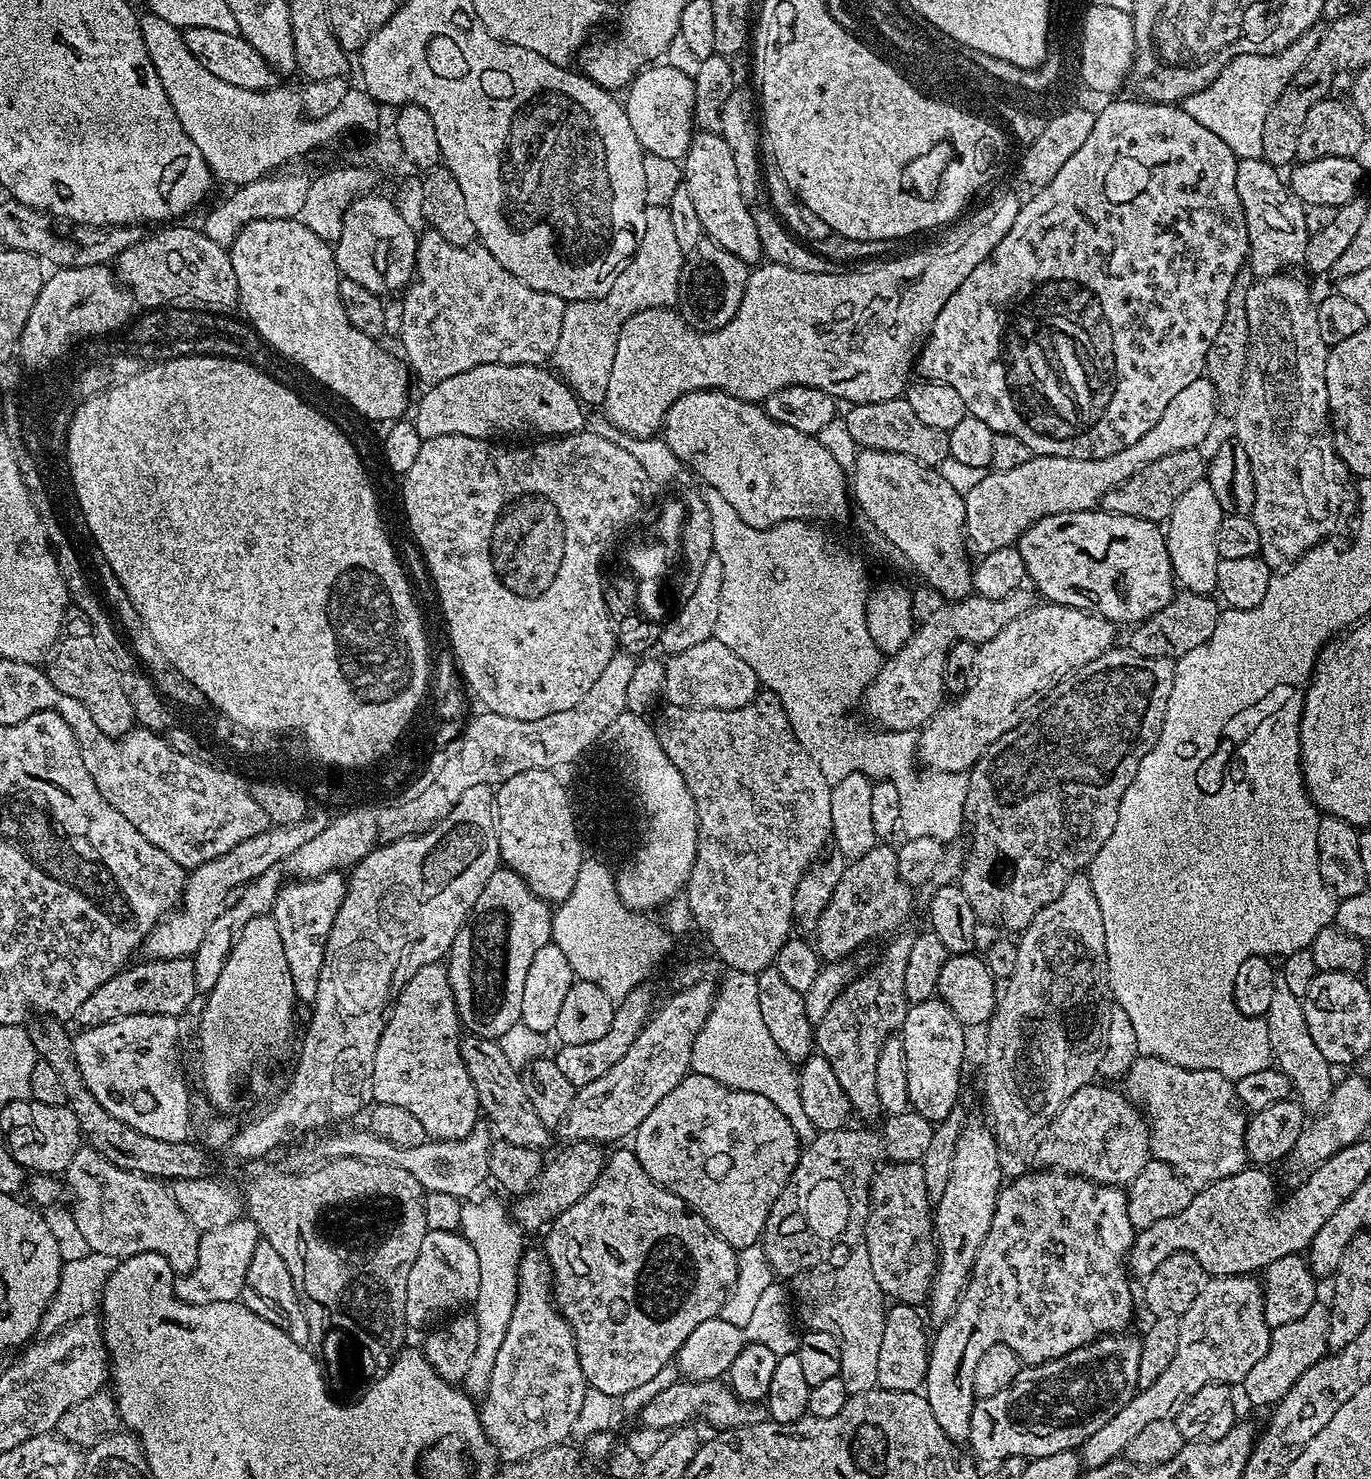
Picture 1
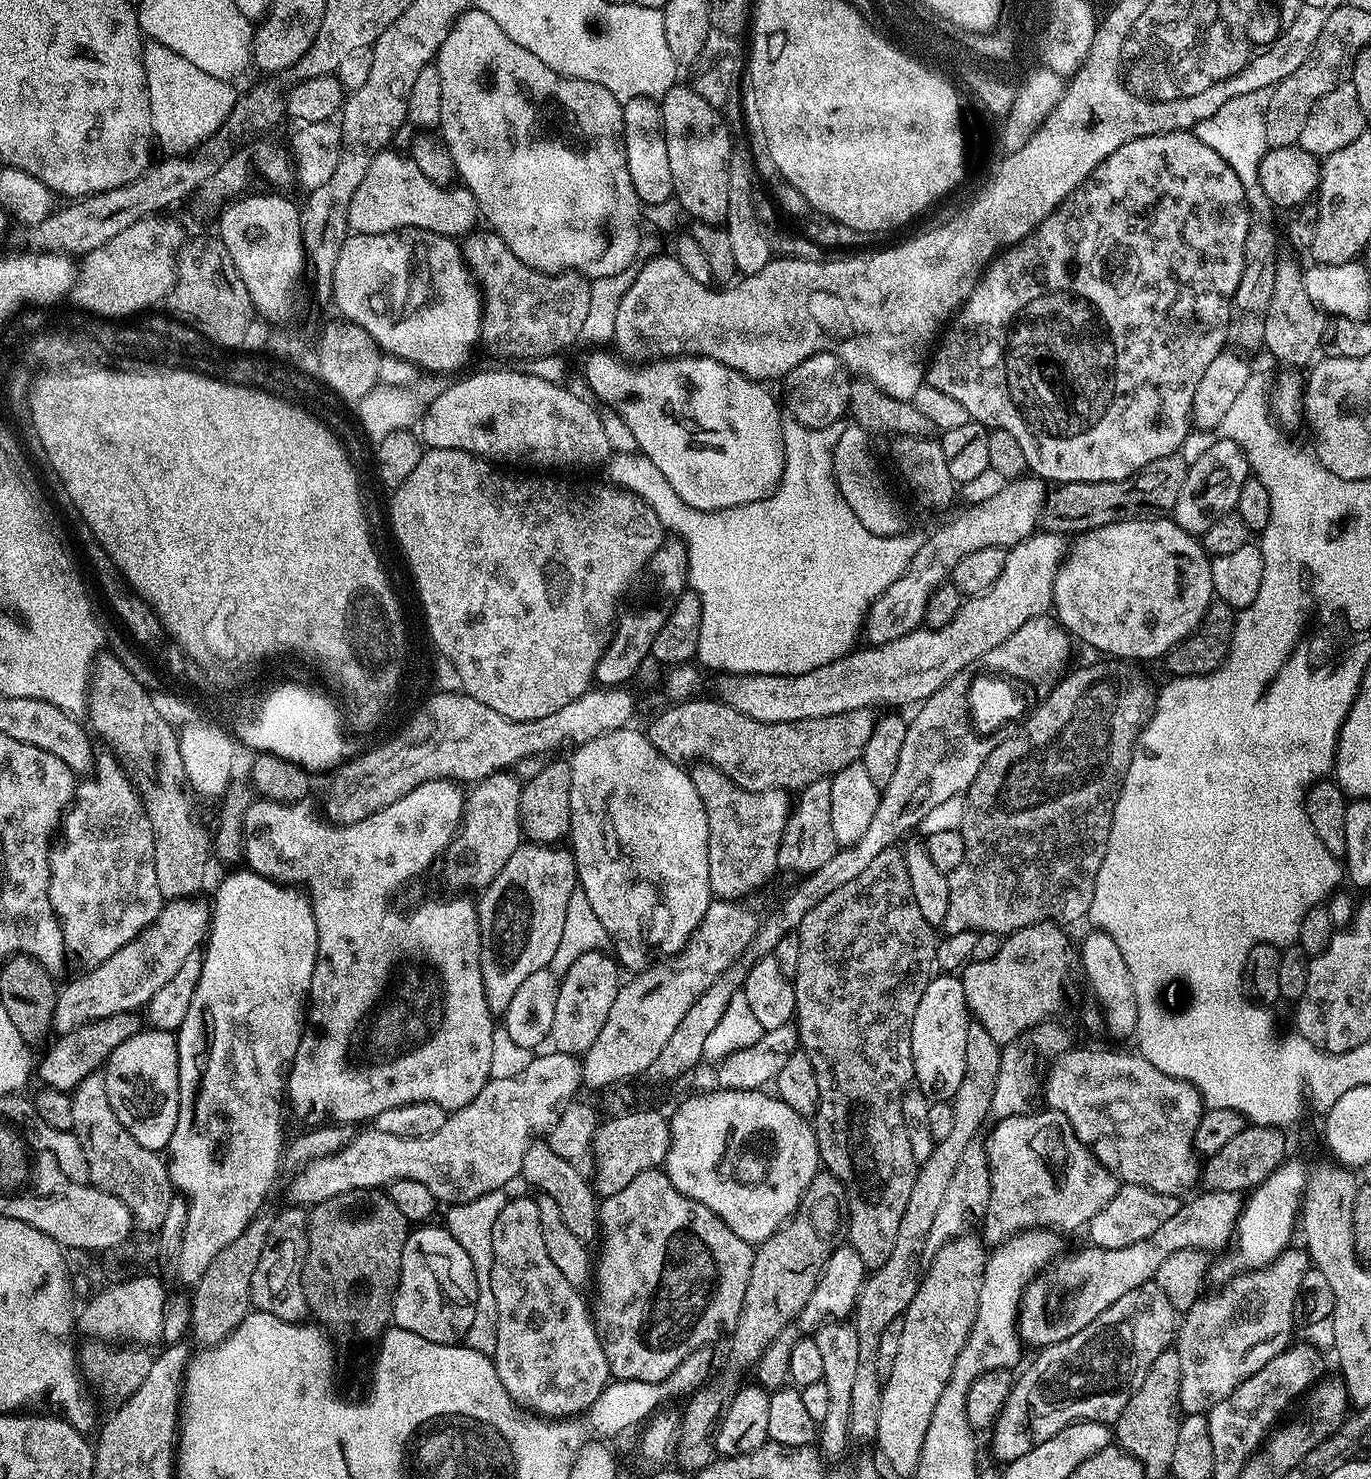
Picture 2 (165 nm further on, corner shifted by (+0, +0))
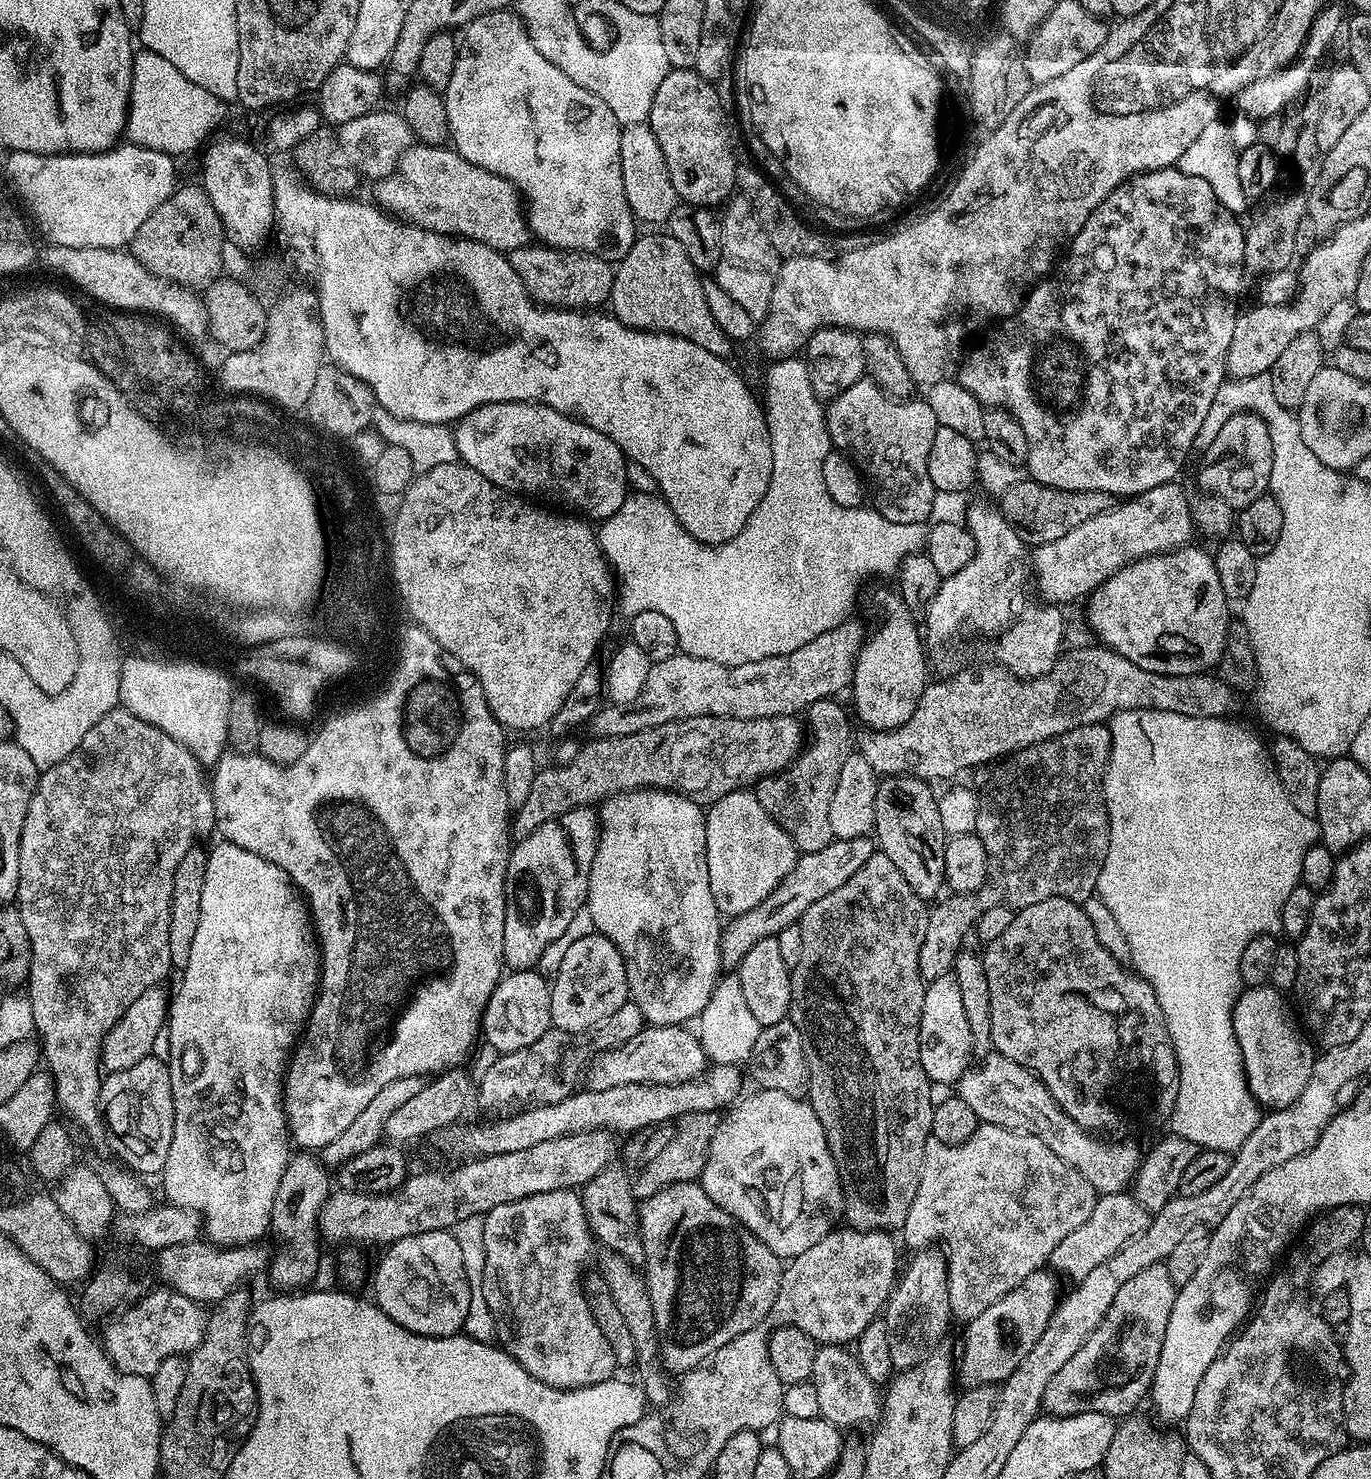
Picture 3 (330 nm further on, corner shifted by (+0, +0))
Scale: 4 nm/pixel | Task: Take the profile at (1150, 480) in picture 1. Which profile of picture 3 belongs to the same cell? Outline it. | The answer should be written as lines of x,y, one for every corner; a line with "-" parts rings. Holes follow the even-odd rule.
1025,478
998,497
998,507
1006,522
1010,522
1010,530
1018,534
1020,541
1026,546
1035,546
1054,542
1054,538
1062,538
1062,534
1074,530
1074,526
1082,526
1082,522
1090,522
1090,518
1098,518
1098,514
1109,512
1114,507
1114,498
1108,492
1058,490
1054,486

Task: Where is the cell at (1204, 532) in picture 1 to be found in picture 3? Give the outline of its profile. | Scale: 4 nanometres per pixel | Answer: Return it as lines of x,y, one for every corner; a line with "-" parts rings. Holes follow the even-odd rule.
1239,412
1224,422
1222,430
1210,442
1210,446
1203,449
1205,468
1200,472
1200,485
1203,491
1222,498
1227,504
1237,510
1250,506
1254,498
1265,495
1268,492
1268,484
1272,480
1272,443
1270,442
1270,430
1266,422
1257,412

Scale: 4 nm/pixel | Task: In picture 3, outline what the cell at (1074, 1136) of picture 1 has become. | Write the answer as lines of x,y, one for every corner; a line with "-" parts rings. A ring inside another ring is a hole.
980,1122
974,1134
961,1144
925,1140
918,1194
910,1202
902,1235
905,1246
911,1250
928,1250
936,1243
941,1244
948,1266
949,1310
956,1320
967,1322
994,1306
998,1298
1030,1278
1030,1274
1041,1271
1048,1264
1054,1246
1090,1218
1097,1199
1096,1188
1078,1170
1062,1162
1046,1142
1026,1132
1012,1132
997,1124

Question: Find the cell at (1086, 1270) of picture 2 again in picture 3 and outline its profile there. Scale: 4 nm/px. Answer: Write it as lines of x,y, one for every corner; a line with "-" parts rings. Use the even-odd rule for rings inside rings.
1048,1270
1030,1274
1030,1278
1023,1280
1018,1287
998,1298
994,1306
982,1310
978,1318
967,1321
964,1349
954,1368
955,1379
959,1383
961,1380
965,1389
977,1388
983,1384
999,1385
1014,1371
1018,1362
1030,1354
1034,1342
1042,1338
1042,1330
1046,1330
1050,1318
1056,1312
1058,1295
1056,1296
1055,1278
1057,1279

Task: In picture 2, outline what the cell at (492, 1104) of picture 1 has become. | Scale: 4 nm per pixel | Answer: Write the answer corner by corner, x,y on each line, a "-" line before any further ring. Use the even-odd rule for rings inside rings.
536,1140
527,1148
523,1158
521,1179
538,1189
541,1195
548,1196
558,1206
566,1226
584,1243
593,1243
599,1235
599,1201
593,1185
585,1173
574,1169
570,1162
563,1161
551,1150
547,1141

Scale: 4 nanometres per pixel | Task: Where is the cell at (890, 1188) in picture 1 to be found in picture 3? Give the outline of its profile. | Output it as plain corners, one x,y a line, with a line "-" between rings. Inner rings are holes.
879,850
873,851
870,862
866,862
866,866
862,866
862,870
858,870
858,874
854,874
854,878
850,878
843,886
838,886
838,890
830,890
830,894
826,894
826,898
818,898
818,902
814,902
814,906
810,906
804,911
799,918
800,933
802,934
802,954
798,954
798,966
790,969
792,977
792,985
790,986
790,1006
788,1014
793,1026
798,1030
798,1034
802,1034
802,1054
806,1054
806,1066
808,1067
808,1091
806,1099
811,1104
814,1114
818,1114
818,1122
822,1122
822,1130
826,1134
826,1142
828,1149
832,1151
832,1157
836,1163
838,1170
838,1178
842,1186
842,1198
844,1199
843,1219
846,1221
847,1227
857,1228
859,1232
886,1232
889,1234
903,1229
906,1222
906,1214
910,1210
910,1202
914,1202
914,1194
918,1194
918,1178
920,1177
920,1167
922,1166
922,1158
924,1157
924,1142
929,1139
932,1131
932,1109
934,1107
934,1099
932,1100
933,1085
928,1079
926,1070
922,1070
922,1062
920,1061
920,1019
922,1018
922,1002
924,1001
925,981
920,979
920,971
918,970
918,950
922,950
922,942
926,938
926,926
928,925
929,909
926,907
925,901
918,898
918,894
914,894
914,890
910,890
910,882
906,882
906,878
902,878
902,870
898,870
898,866
894,866
894,862
890,862
890,858
886,858
886,854

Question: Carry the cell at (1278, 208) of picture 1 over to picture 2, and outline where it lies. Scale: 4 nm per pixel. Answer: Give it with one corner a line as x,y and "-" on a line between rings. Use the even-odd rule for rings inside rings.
1281,259
1276,265
1274,280
1274,298
1270,300
1270,314
1266,314
1266,334
1264,348
1276,360
1281,360
1284,366
1293,369
1303,369
1317,359
1324,343
1324,331
1329,317
1314,302
1304,289
1304,273
1301,265
1292,260

